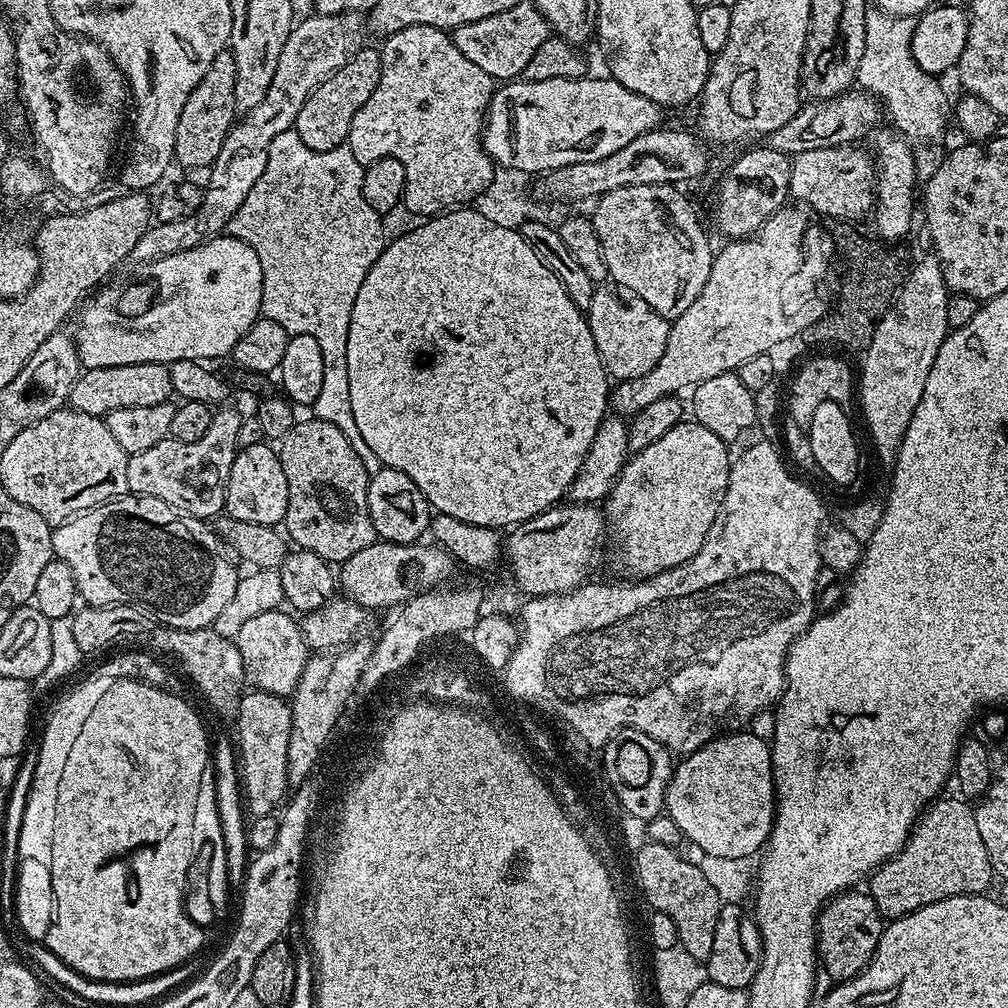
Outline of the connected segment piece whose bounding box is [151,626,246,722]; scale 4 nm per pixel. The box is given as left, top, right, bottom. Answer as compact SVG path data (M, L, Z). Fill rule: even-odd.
M156 626L152 632L152 644L151 647L157 653L172 652L173 658L180 663L181 670L188 675L189 682L208 699L209 706L222 719L228 722L235 721L240 700L246 691L244 667L235 639L218 634L212 626L207 628Z

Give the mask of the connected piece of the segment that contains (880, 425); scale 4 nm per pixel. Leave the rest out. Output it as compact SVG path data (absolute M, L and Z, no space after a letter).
M932 254L920 259L905 275L892 303L875 326L870 346L862 354L858 400L860 396L874 450L886 470L896 464L897 450L921 401L930 367L950 331L946 322L949 295L939 259Z

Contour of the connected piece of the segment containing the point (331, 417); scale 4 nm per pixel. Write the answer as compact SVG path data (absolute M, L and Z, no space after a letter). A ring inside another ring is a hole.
M295 130L278 134L278 138L274 138L274 142L270 142L268 147L266 170L262 170L262 178L258 178L258 182L254 182L254 190L250 190L250 194L246 194L246 202L242 202L242 206L238 206L238 214L234 214L234 218L230 218L226 232L227 235L246 242L246 246L250 246L254 250L254 254L258 254L258 262L262 262L264 277L262 278L261 313L267 319L278 322L278 326L285 328L289 334L294 336L310 334L310 338L315 338L318 346L322 346L322 362L326 362L326 374L322 378L322 390L318 393L318 398L310 405L311 411L316 411L313 412L315 419L330 422L330 426L338 426L338 430L342 430L342 434L346 434L350 446L354 446L358 458L362 458L362 466L366 466L366 470L371 474L382 465L378 454L374 454L374 450L370 450L370 446L366 446L366 442L362 442L362 434L358 434L358 426L354 423L354 410L350 410L350 374L346 374L346 338L350 338L350 310L354 310L354 298L358 298L358 289L362 287L366 274L370 274L370 266L374 266L374 262L378 262L386 243L386 235L384 236L385 217L376 212L374 206L370 206L370 202L366 202L366 198L362 194L364 170L365 165L351 147L341 146L334 150L319 152L318 150L310 150L310 146L306 146L306 142L302 142L302 138L298 138Z

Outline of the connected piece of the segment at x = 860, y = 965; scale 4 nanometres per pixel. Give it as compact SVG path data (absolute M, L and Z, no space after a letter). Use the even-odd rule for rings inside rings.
M849 890L841 892L840 895L832 897L820 910L816 917L816 950L819 963L822 965L822 972L832 979L832 982L843 982L853 980L859 973L868 967L872 961L872 955L878 950L878 942L882 938L886 927L885 917L880 915L874 898L864 890Z

